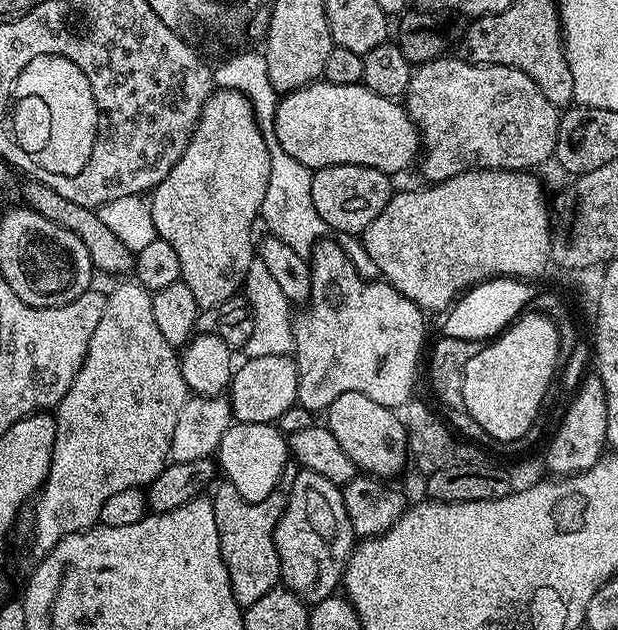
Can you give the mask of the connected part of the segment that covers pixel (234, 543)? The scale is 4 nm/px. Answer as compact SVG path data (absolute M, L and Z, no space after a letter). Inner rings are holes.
M230 483L223 486L213 496L217 535L221 543L221 559L229 571L229 583L233 587L233 599L240 607L257 603L261 595L280 584L279 560L275 546L275 528L283 509L287 506L287 494L273 492L263 502L246 502Z

